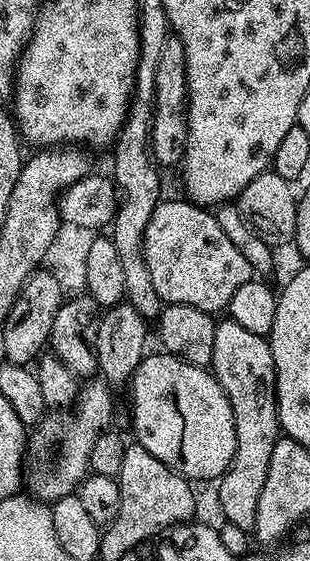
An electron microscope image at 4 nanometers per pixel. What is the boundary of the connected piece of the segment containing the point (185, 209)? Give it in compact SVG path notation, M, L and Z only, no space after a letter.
M188 200L181 202L158 201L155 212L151 212L151 220L147 220L147 228L143 236L143 256L147 262L147 272L151 272L151 284L155 284L155 292L165 304L191 304L191 308L199 308L203 312L217 316L229 305L231 296L242 284L254 281L255 271L243 257L243 252L227 240L223 228L219 228L216 213L204 206Z

